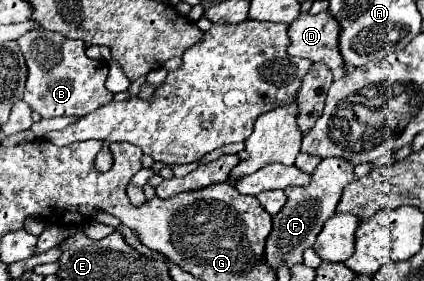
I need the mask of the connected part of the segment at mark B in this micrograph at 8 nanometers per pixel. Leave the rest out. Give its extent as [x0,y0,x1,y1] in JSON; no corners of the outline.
[16,28,112,118]

